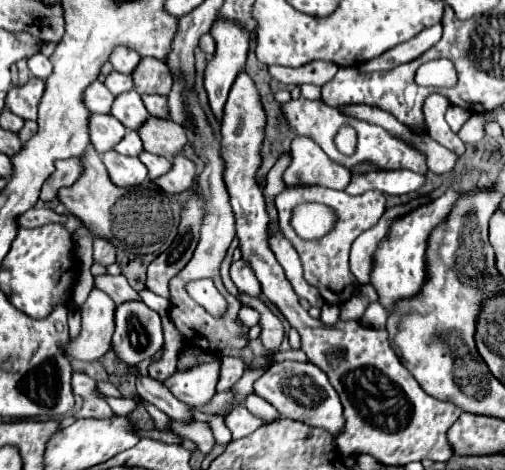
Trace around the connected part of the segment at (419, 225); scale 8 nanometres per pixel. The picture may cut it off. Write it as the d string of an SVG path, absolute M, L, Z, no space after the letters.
M461 188L459 190L449 190L437 198L431 200L427 204L417 206L417 210L411 210L409 214L403 214L403 218L399 218L395 224L389 226L387 236L379 242L375 254L373 254L373 274L371 274L371 284L375 286L377 294L379 294L379 302L389 310L397 300L401 298L411 298L415 296L423 282L425 282L425 248L427 248L427 236L431 234L431 230L441 224L447 214L451 212L453 202L461 196Z

